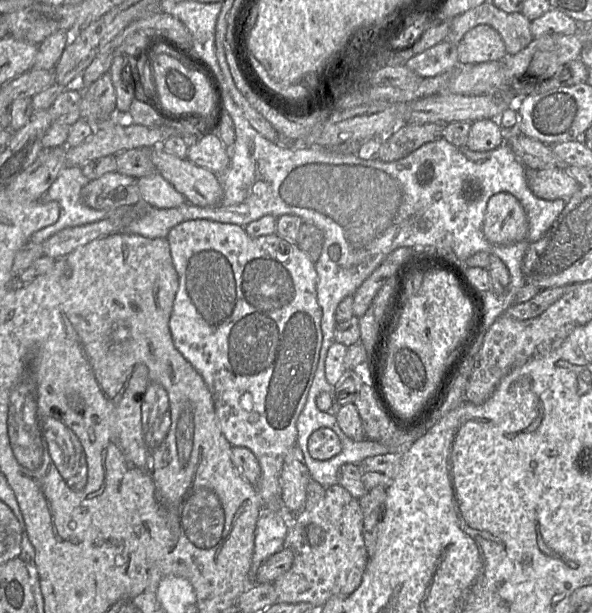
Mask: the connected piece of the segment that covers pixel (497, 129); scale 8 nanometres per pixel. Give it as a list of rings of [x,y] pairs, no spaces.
[[[482,119],[471,123],[467,148],[471,151],[491,151],[504,143],[504,130],[498,119]]]

